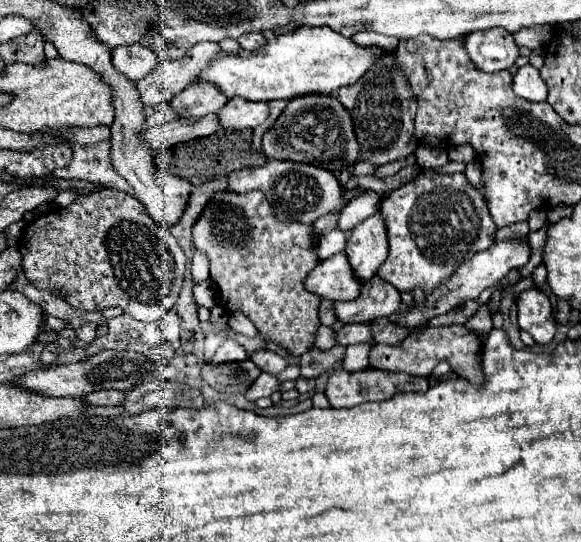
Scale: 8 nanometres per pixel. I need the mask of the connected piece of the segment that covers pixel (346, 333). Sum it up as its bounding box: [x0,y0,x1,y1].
[337,324,373,346]

